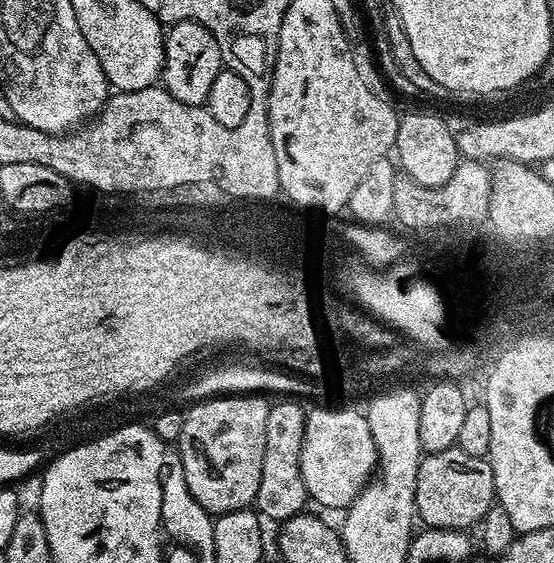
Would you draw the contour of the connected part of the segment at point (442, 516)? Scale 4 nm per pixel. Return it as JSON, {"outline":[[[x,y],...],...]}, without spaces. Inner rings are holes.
{"outline":[[[458,447],[424,456],[417,467],[415,512],[424,526],[433,529],[470,530],[496,504],[493,471],[487,457],[469,455]]]}

